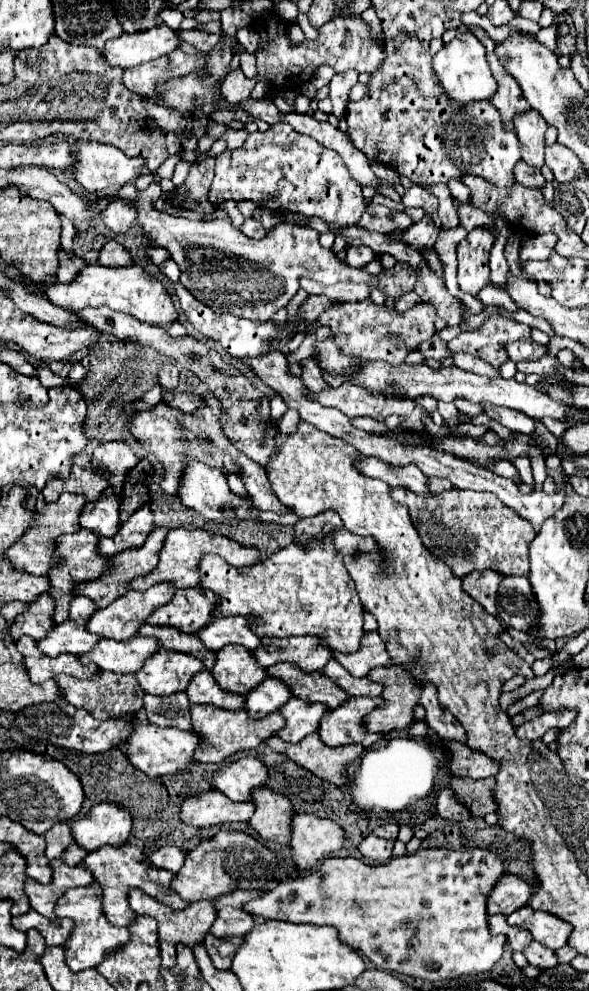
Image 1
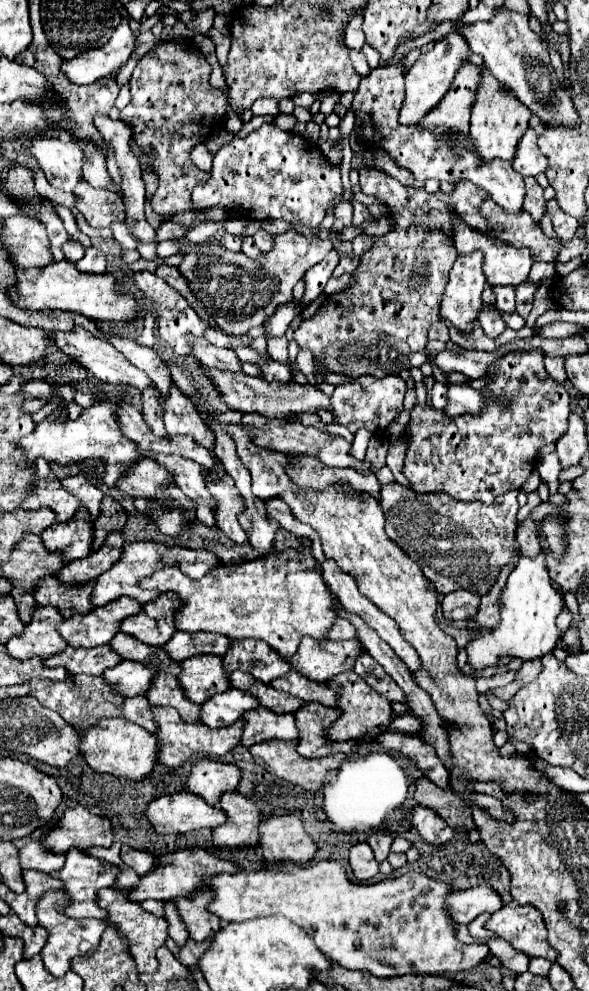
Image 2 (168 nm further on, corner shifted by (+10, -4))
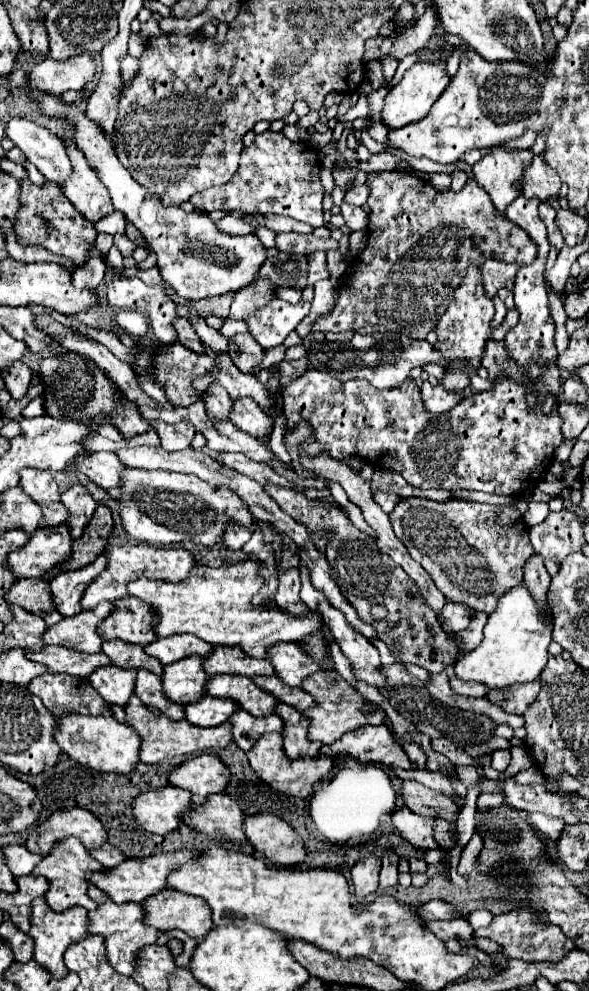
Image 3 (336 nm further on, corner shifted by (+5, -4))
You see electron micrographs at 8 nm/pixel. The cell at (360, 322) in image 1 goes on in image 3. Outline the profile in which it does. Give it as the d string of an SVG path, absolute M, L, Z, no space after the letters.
M379 172L369 176L369 186L371 196L367 204L371 214L367 248L349 264L345 280L339 282L337 306L313 324L313 332L347 332L367 324L381 324L391 332L409 338L425 338L449 308L453 292L457 290L457 284L461 284L461 276L465 276L469 262L483 266L483 262L493 256L497 256L497 260L519 264L531 264L535 260L535 242L513 222L501 218L487 192L483 192L473 178L469 178L459 192L439 192L429 182L423 184L423 180L409 176L407 172Z

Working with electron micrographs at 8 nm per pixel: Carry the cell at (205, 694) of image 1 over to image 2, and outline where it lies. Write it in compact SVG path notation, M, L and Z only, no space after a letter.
M158 672L152 682L146 698L156 706L172 706L180 712L186 722L200 722L200 704L192 704L184 692L180 692L180 684L176 684L176 676L168 672Z

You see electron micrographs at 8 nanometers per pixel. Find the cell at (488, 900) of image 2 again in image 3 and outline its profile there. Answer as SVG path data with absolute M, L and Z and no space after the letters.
M429 900L423 906L419 906L417 916L421 920L451 920L451 918L461 918L459 910L455 910L455 904L447 904L443 900Z

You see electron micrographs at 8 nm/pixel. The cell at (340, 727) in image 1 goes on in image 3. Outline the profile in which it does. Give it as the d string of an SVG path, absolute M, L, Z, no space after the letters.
M279 702L275 708L275 714L281 716L281 720L285 724L285 732L281 732L285 756L289 756L291 760L297 760L297 758L307 758L307 756L319 754L319 748L323 744L321 742L309 742L309 738L307 738L309 720L303 718L299 710L289 708L287 704Z

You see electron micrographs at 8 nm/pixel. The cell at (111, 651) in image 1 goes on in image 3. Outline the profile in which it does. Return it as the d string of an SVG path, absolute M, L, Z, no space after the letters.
M45 646L39 652L29 652L29 660L45 664L47 672L51 674L71 674L87 678L93 670L101 666L109 666L111 660L103 654L85 654L77 650L69 650L65 646Z

